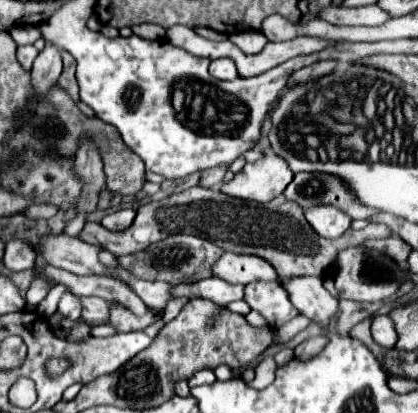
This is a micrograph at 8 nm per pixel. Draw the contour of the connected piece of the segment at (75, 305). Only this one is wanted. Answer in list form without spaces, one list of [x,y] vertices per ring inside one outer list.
[[[67,290],[63,294],[63,298],[59,300],[59,312],[71,320],[79,320],[81,318],[81,298],[75,296],[71,290]]]

